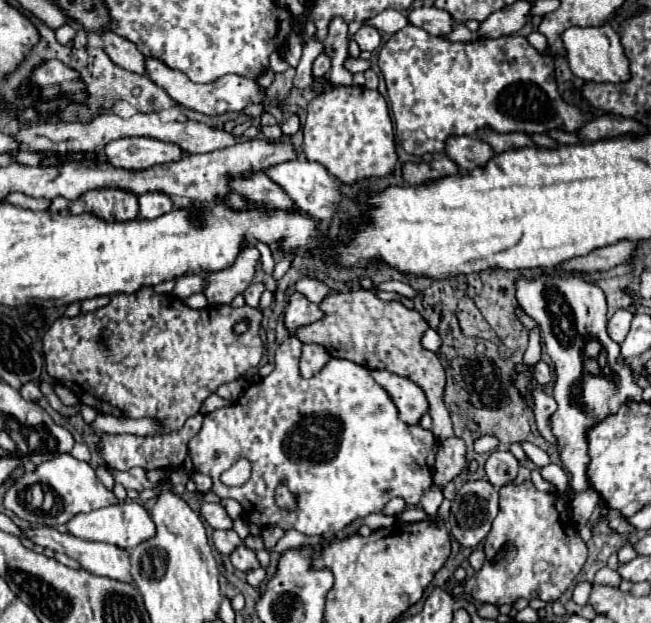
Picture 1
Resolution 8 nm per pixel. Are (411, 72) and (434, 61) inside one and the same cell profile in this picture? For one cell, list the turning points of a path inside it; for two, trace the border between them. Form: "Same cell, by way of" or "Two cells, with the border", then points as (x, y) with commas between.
Same cell, by way of (430, 80), (444, 62), (438, 58)

